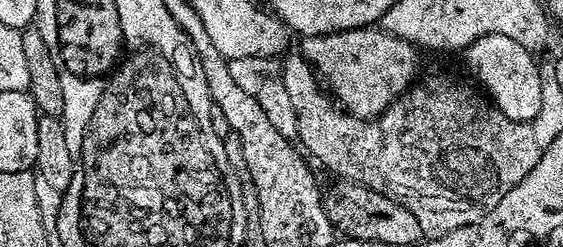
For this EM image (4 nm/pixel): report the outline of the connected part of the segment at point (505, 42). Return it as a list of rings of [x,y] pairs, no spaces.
[[[487,35],[467,48],[466,55],[484,82],[483,90],[493,103],[512,119],[532,121],[542,109],[543,83],[540,67],[532,60],[533,52],[505,35]]]

